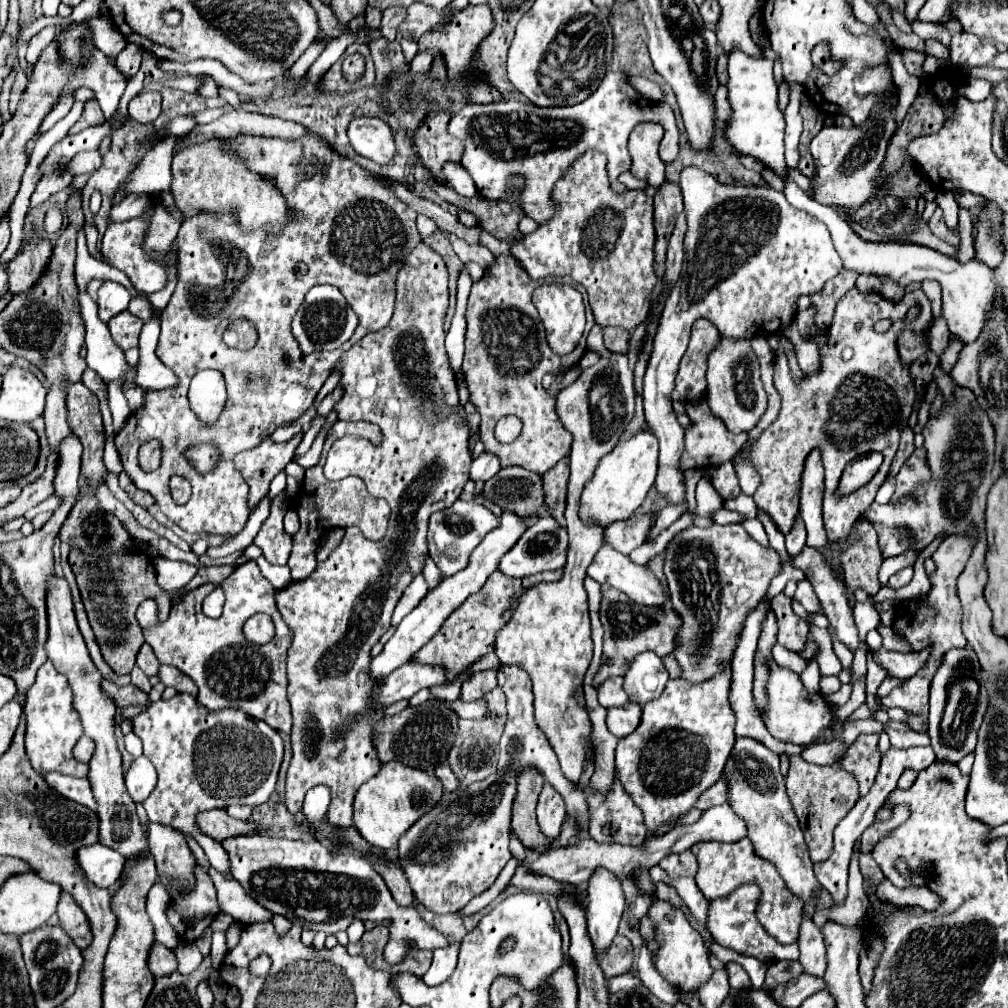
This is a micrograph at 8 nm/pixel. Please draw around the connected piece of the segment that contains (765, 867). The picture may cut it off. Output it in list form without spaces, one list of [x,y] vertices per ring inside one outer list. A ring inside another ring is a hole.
[[[748,838],[734,842],[734,844],[720,844],[720,842],[698,842],[692,846],[694,856],[698,858],[698,872],[696,872],[696,884],[706,900],[728,896],[732,890],[736,890],[740,884],[756,882],[762,890],[760,906],[758,906],[758,920],[766,928],[766,932],[776,938],[780,944],[792,944],[798,940],[800,920],[802,920],[802,908],[804,902],[798,900],[796,894],[788,890],[782,876],[776,872],[776,866],[768,860],[762,860],[754,854],[754,848]]]

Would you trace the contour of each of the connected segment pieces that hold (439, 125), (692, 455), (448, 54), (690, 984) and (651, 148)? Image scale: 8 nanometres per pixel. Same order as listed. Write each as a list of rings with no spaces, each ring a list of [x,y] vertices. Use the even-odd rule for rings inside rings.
[[[432,114],[416,132],[418,156],[424,162],[424,168],[438,184],[448,184],[442,166],[446,162],[460,162],[464,146],[452,138],[446,130],[450,114]]]
[[[706,398],[686,402],[686,414],[690,418],[690,426],[684,428],[684,452],[682,452],[682,458],[680,458],[680,470],[688,470],[688,468],[704,470],[704,468],[724,464],[724,462],[734,458],[734,454],[742,448],[742,444],[748,438],[748,434],[744,434],[744,432],[742,434],[730,432],[720,422],[720,418],[712,416],[712,412],[708,412]]]
[[[486,4],[480,6],[468,6],[464,10],[448,10],[450,14],[450,22],[440,30],[440,32],[426,32],[424,36],[420,36],[418,46],[420,48],[434,48],[436,52],[440,52],[440,56],[444,58],[446,70],[450,78],[460,78],[466,74],[468,64],[474,58],[474,52],[478,50],[478,44],[492,32],[494,28],[494,20],[490,14],[490,8]]]
[[[656,900],[650,908],[650,918],[658,926],[658,944],[660,950],[656,952],[656,968],[664,980],[672,986],[680,988],[682,992],[694,992],[712,976],[712,966],[708,962],[708,948],[702,942],[702,936],[690,926],[684,912],[680,908],[670,906],[668,902]]]
[[[638,124],[630,134],[630,156],[632,156],[632,174],[640,180],[646,180],[650,186],[664,184],[666,164],[658,156],[658,146],[664,132],[660,124]]]

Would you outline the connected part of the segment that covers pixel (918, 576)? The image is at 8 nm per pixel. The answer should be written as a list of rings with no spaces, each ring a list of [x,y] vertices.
[[[940,536],[936,538],[924,550],[922,550],[913,566],[915,572],[911,582],[906,587],[895,590],[895,599],[902,602],[913,596],[917,596],[920,598],[926,597],[926,595],[930,591],[931,585],[926,575],[923,563],[927,558],[930,558],[932,556],[932,554],[936,551],[937,547],[943,542],[944,539],[945,537]]]

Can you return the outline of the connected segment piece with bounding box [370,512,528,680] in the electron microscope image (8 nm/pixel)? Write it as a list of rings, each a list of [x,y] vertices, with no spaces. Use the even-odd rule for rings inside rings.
[[[504,512],[500,520],[502,520],[502,526],[486,534],[486,538],[484,538],[484,540],[478,544],[478,548],[472,552],[468,566],[466,566],[464,570],[460,570],[458,574],[454,574],[454,576],[442,580],[442,582],[440,582],[434,590],[430,590],[428,596],[424,596],[422,602],[400,622],[400,626],[396,628],[394,636],[386,642],[384,650],[382,650],[376,658],[372,658],[372,662],[370,662],[370,676],[372,676],[372,680],[382,680],[382,678],[388,676],[392,670],[400,668],[400,664],[410,662],[410,658],[438,632],[438,628],[440,628],[442,622],[454,612],[454,608],[458,608],[470,594],[478,592],[478,590],[484,586],[484,582],[488,580],[488,576],[496,570],[498,560],[520,540],[520,536],[522,536],[522,534],[526,532],[526,528],[528,528],[528,526],[524,524],[524,520],[516,520],[516,516],[512,516],[512,512]]]

